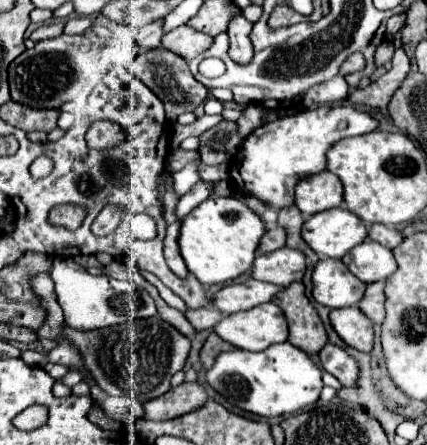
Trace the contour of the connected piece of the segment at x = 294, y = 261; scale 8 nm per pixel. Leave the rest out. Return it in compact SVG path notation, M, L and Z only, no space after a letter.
M280 248L270 254L260 254L252 266L252 278L288 286L296 280L302 280L306 270L306 256L294 248Z

